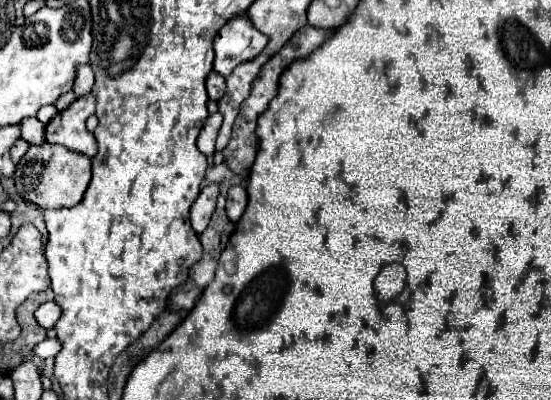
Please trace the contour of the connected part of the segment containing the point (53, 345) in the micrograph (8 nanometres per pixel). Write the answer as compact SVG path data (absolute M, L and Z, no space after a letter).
M46 338L46 340L42 340L40 344L36 344L32 352L34 352L38 358L46 360L46 358L56 356L56 354L60 352L60 344L58 344L58 340L50 340L50 338Z

